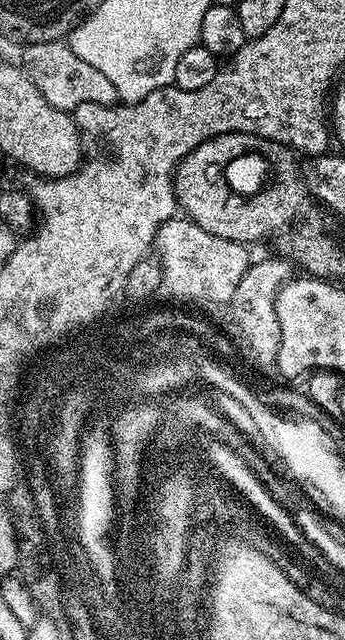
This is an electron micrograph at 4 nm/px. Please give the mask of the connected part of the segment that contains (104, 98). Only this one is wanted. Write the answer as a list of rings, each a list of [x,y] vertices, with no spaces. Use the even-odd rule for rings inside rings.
[[[56,41],[52,43],[28,43],[22,48],[22,66],[27,76],[37,85],[37,93],[53,105],[53,109],[73,113],[81,105],[105,105],[106,107],[120,102],[117,89],[109,82],[105,73],[93,69],[73,53],[73,49],[66,42]]]

